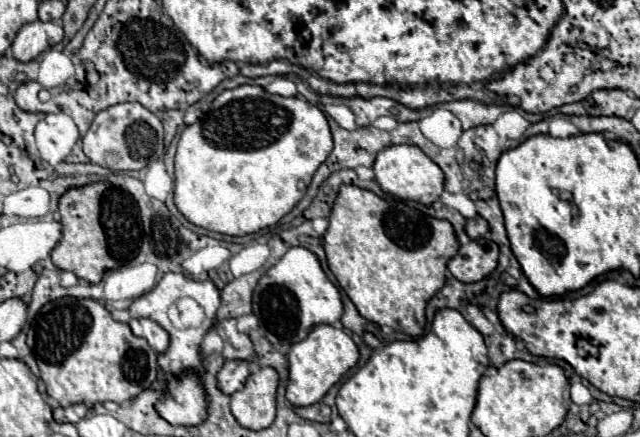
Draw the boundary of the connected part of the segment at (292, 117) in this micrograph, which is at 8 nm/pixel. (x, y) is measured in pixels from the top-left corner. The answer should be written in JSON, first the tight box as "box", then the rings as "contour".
{"box":[175,86,331,236],"contour":[[[237,86],[221,92],[211,110],[195,124],[187,126],[179,138],[175,154],[175,206],[195,226],[245,236],[277,224],[303,198],[315,170],[331,154],[331,132],[325,114],[303,98],[269,94],[261,86]]]}

